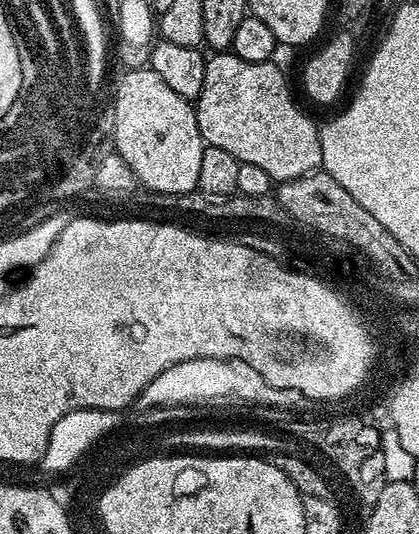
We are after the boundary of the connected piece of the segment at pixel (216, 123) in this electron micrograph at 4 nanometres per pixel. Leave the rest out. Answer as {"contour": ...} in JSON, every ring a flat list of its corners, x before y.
{"contour":[[230,51,212,55,205,66,205,86,201,86,199,99,194,101,197,126,208,145,225,150,240,164,252,163,271,176,272,181,299,179,316,171,323,163,320,125,314,124,291,97,291,88,275,62,245,62]]}

